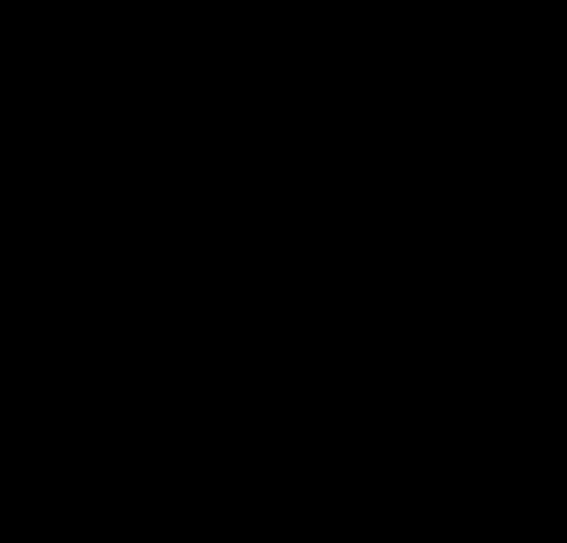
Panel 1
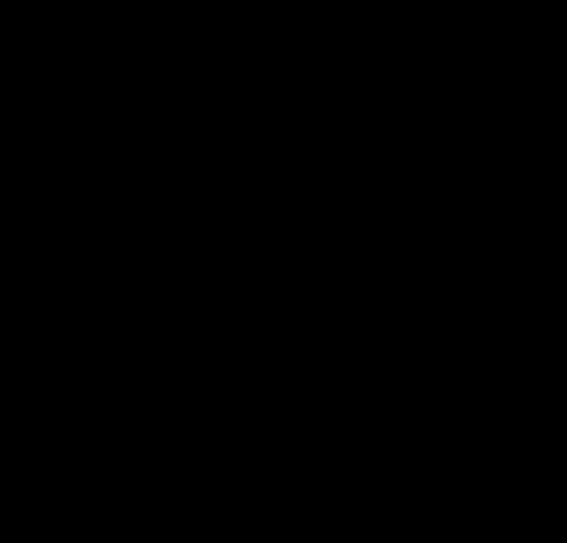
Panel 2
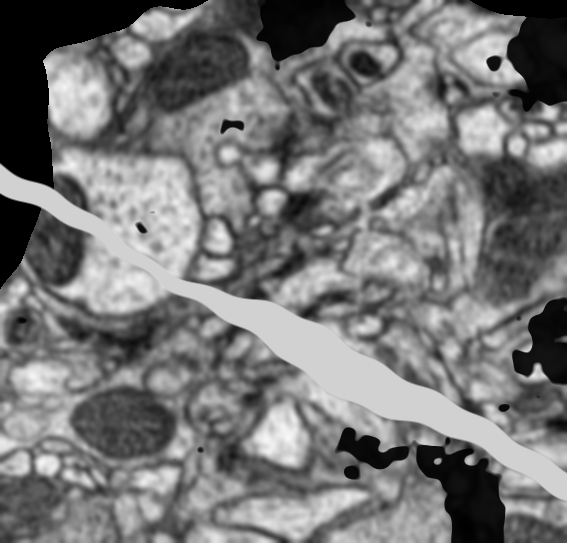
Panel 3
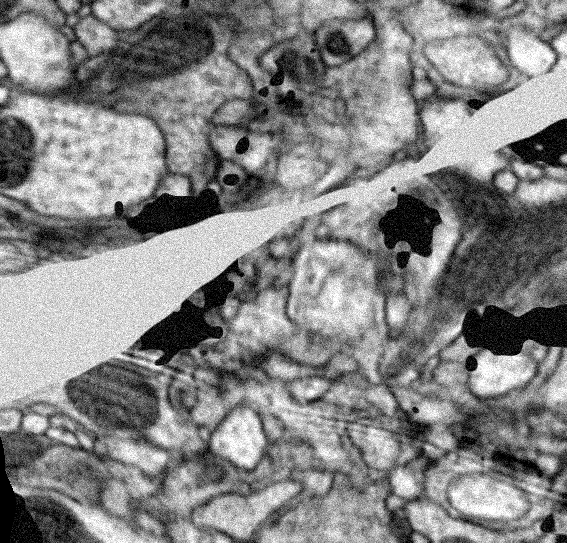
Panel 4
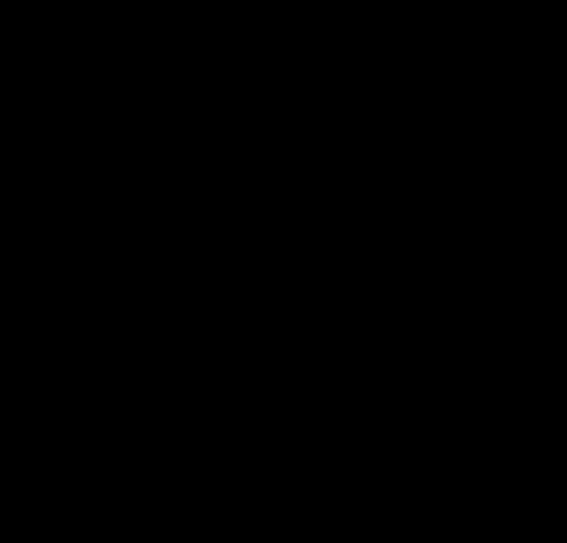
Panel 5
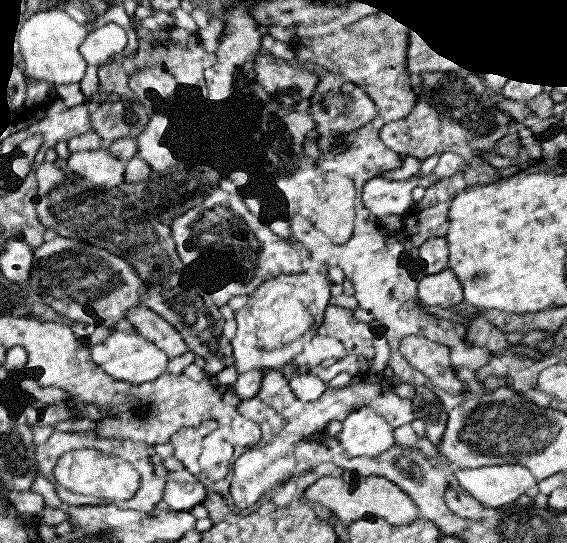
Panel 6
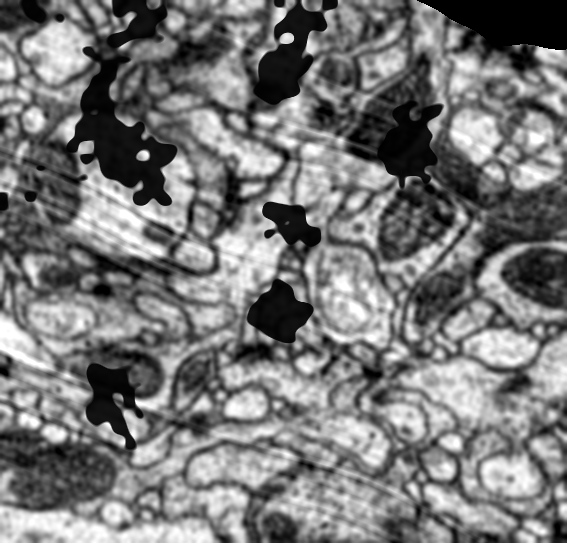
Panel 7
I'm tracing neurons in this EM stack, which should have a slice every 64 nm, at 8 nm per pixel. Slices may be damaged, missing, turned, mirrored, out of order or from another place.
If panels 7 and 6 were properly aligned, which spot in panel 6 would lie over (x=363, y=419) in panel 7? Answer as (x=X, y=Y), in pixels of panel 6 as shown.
(x=258, y=451)

